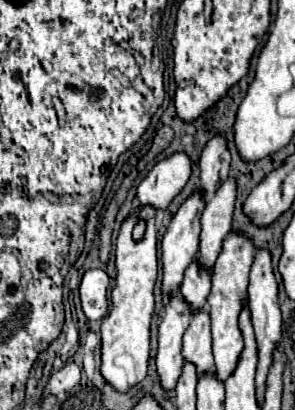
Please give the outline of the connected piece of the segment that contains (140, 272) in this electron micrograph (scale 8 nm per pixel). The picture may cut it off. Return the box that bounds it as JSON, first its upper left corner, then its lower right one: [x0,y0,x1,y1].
[102,204,158,392]

